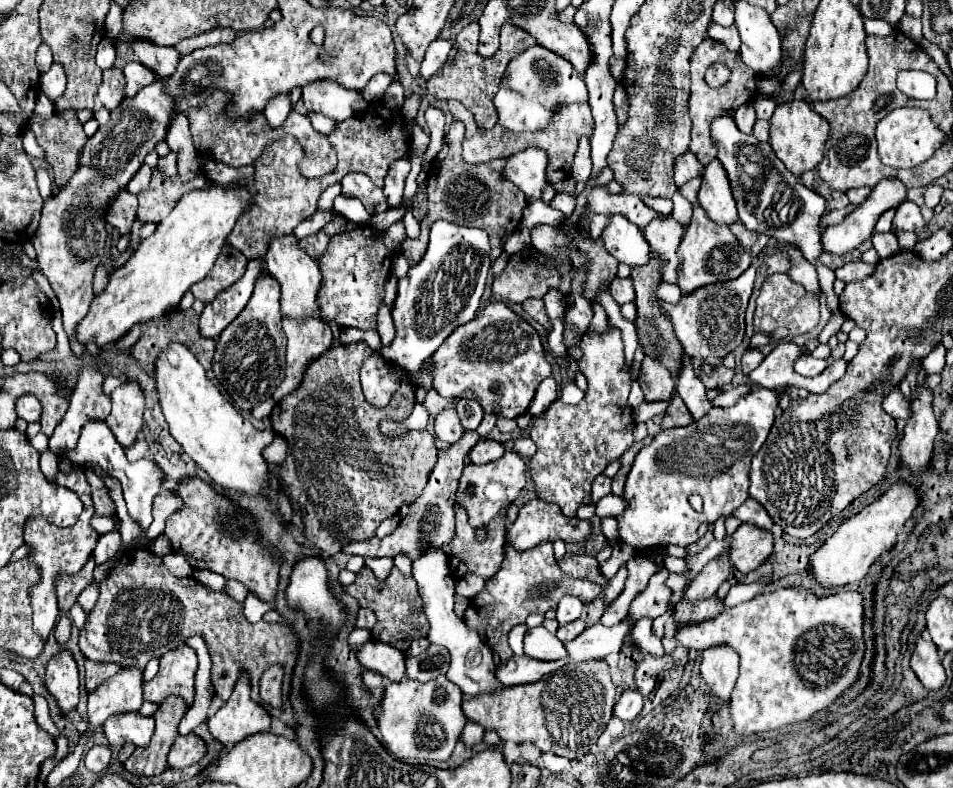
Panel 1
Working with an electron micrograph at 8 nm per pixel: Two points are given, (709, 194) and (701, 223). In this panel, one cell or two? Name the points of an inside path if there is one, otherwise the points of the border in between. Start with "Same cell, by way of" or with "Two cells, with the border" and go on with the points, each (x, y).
Two cells, with the border (701, 177), (701, 187), (697, 196), (698, 205), (702, 206), (702, 209), (706, 211), (710, 219), (713, 219), (716, 223), (729, 226)

